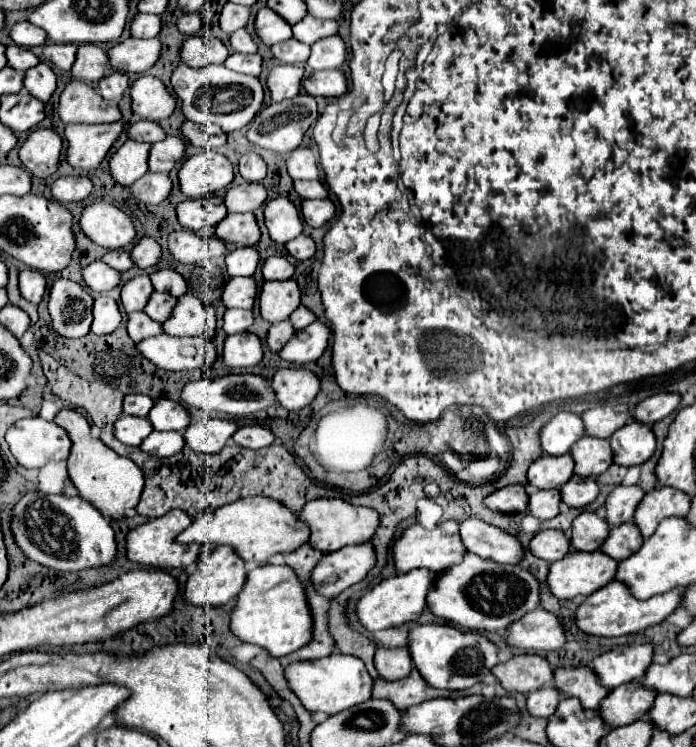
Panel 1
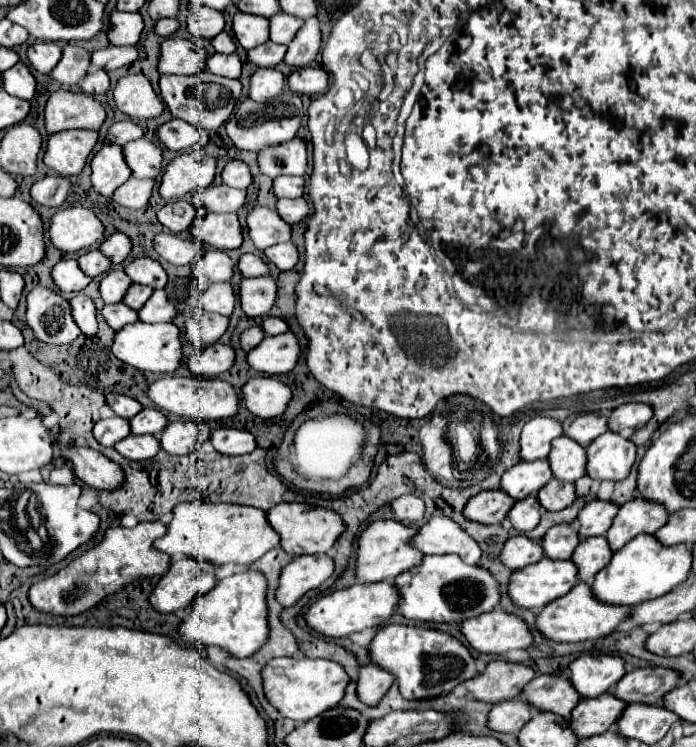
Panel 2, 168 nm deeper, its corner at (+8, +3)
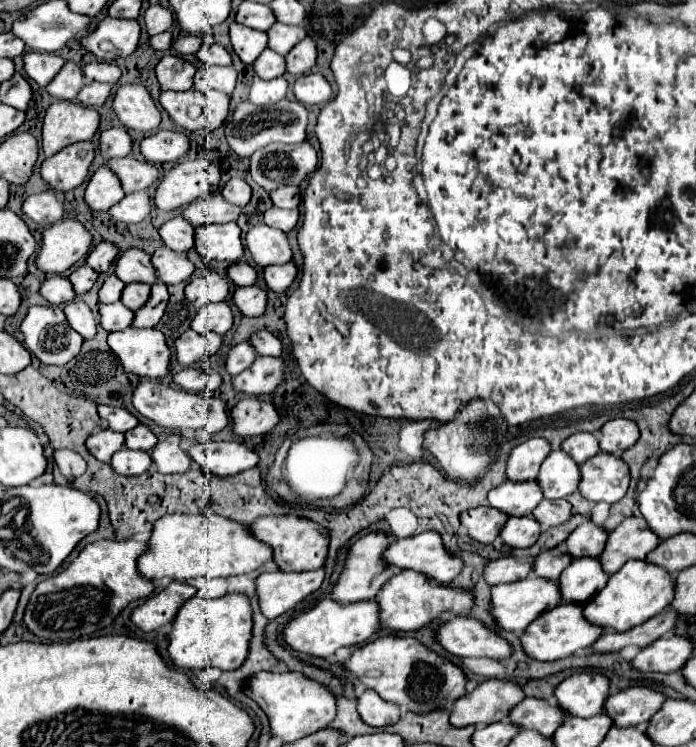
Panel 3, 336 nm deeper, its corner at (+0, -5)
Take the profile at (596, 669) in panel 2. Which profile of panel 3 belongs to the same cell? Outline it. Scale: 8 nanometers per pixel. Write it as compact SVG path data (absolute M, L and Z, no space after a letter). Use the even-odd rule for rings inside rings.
M578 672L568 676L554 692L558 704L570 714L590 718L604 712L610 680L604 674Z

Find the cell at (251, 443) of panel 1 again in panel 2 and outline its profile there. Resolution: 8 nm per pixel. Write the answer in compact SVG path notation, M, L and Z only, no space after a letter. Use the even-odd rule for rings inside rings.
M218 428L210 434L210 444L216 452L226 456L242 456L250 454L256 448L256 440L246 430L236 428Z

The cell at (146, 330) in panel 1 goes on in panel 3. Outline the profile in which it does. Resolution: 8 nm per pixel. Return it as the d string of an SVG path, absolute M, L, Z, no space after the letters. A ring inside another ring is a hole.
M122 302L100 306L100 324L106 332L126 330L128 326L132 326L132 320L134 320L134 312L130 312Z

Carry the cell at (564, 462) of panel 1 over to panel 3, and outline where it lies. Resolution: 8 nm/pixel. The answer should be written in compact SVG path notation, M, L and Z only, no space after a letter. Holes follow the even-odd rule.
M524 480L518 484L504 482L488 494L488 504L506 512L508 516L528 516L542 498L538 480Z

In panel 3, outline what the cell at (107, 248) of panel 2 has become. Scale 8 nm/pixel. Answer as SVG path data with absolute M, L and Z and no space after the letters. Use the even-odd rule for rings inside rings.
M100 242L100 244L88 254L86 264L92 266L94 270L98 270L98 272L106 272L106 270L110 268L110 264L118 258L118 254L120 254L120 250L118 250L116 244L112 244L112 242Z

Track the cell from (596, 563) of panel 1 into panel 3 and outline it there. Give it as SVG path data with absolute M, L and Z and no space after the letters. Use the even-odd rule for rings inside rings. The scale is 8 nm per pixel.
M528 576L512 584L498 584L492 588L492 614L504 630L524 632L542 612L562 604L562 592L558 594L558 582L542 580L540 576Z

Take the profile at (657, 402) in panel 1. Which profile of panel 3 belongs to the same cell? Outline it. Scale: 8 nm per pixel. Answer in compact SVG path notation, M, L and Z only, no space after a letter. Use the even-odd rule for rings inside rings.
M614 418L602 426L600 448L612 454L622 454L626 448L636 444L640 438L640 430L634 420Z

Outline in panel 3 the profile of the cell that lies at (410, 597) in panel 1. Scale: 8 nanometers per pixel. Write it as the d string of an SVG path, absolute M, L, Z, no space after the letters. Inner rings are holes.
M324 598L312 610L292 618L286 624L284 640L288 642L288 646L292 646L298 652L326 658L332 656L342 646L364 644L368 638L372 638L378 632L378 622L380 622L380 608L376 600L338 604L332 598Z

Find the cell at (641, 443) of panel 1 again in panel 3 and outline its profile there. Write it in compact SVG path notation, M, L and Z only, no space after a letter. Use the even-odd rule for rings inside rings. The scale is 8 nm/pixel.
M598 452L594 458L582 464L582 480L580 480L580 494L592 502L608 502L614 504L622 496L626 496L630 486L630 468L620 456L610 456L610 452Z

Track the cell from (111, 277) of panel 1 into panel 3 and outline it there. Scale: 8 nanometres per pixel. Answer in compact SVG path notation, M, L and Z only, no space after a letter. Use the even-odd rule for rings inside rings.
M66 274L62 276L48 276L40 288L40 294L54 306L66 304L74 300L74 288L70 288L70 280Z

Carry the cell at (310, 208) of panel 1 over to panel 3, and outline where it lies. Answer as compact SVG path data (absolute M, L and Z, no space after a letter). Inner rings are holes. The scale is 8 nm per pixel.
M270 208L270 210L264 212L262 222L268 224L268 226L272 226L272 228L278 228L282 232L290 232L298 224L298 218L300 218L300 210Z

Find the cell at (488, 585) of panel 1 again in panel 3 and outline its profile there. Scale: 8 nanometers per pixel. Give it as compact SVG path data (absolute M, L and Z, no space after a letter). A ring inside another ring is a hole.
M410 570L390 578L378 592L376 602L380 604L380 622L396 632L414 632L430 622L444 622L444 614L468 616L470 608L474 606L474 600L470 600L470 592L438 584L436 580L426 580L426 576Z

